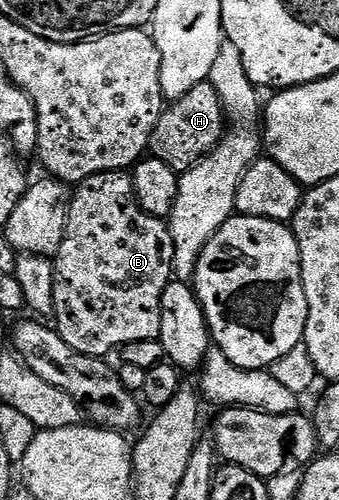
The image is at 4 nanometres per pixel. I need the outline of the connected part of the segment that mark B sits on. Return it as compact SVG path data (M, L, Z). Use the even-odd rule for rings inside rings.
M127 171L103 172L86 178L81 184L75 185L72 192L72 205L68 211L66 222L66 234L62 238L62 246L54 258L56 273L54 274L54 327L56 332L66 342L66 346L74 346L78 354L108 358L119 353L130 342L146 342L147 340L160 339L160 327L162 326L162 294L166 286L173 283L174 269L174 238L170 234L167 223L161 217L151 216L142 210L142 206L136 200L136 191L132 185L131 175Z

